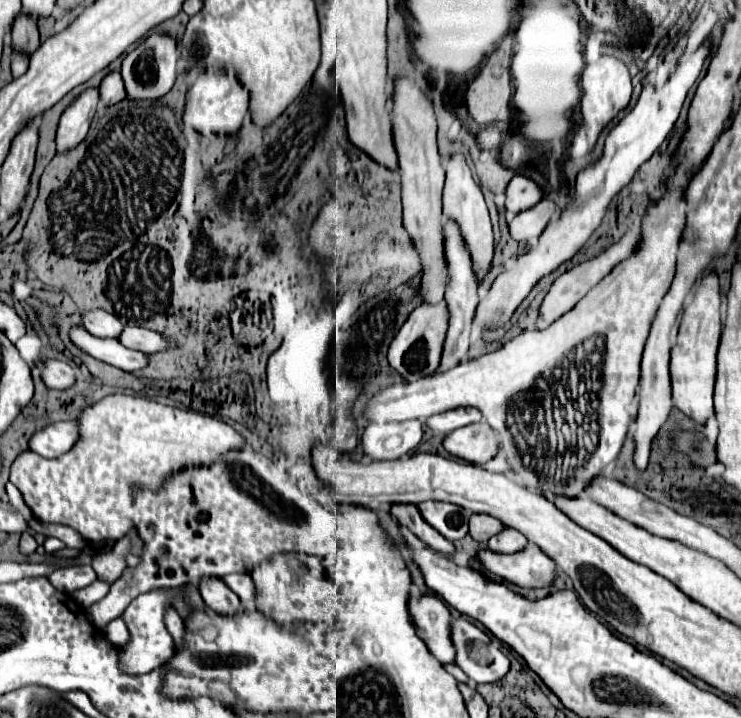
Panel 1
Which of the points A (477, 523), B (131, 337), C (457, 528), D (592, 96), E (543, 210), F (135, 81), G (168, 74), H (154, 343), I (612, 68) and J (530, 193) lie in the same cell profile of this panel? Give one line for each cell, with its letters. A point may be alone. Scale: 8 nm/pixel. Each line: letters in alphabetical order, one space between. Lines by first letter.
A
B H
C
D I
E
F G
J

